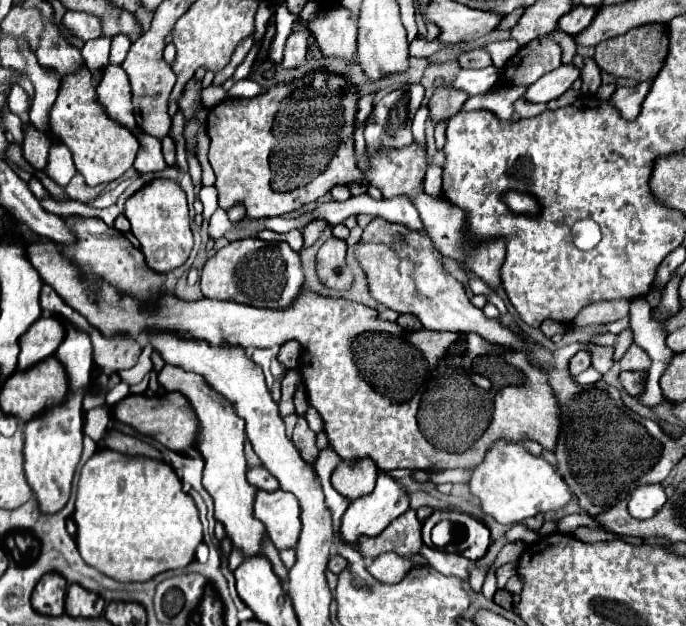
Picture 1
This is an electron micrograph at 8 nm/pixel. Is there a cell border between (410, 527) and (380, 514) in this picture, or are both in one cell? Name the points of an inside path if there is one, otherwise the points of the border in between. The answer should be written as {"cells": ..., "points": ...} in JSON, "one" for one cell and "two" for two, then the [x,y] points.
{"cells":"two","points":[[359,546],[360,540],[365,537],[378,537],[396,518],[401,517],[409,509]]}

